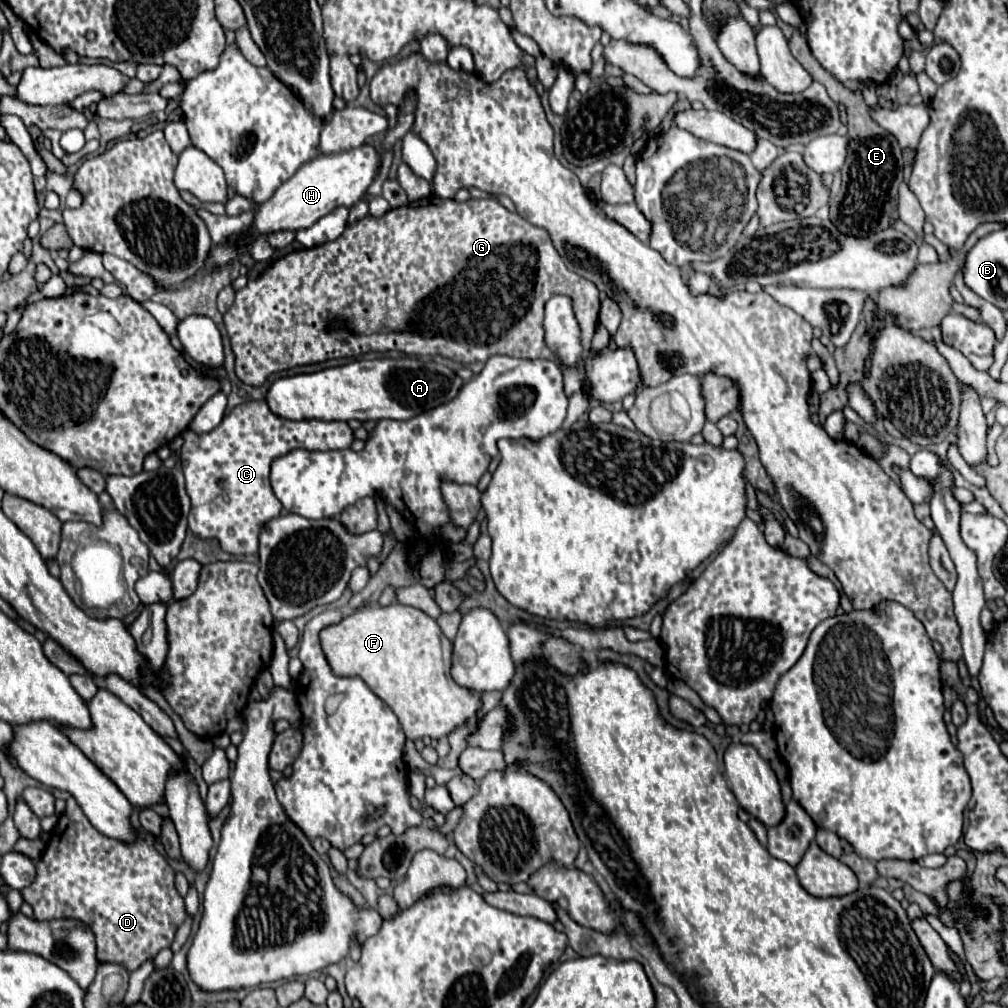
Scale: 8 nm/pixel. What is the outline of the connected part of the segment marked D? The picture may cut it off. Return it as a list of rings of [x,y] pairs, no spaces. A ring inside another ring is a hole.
[[[73,797],[67,799],[67,809],[59,817],[59,823],[51,831],[43,857],[35,863],[37,877],[31,887],[23,889],[23,901],[33,907],[37,921],[53,919],[77,919],[91,927],[97,943],[97,959],[101,963],[117,963],[129,971],[139,969],[147,959],[155,957],[161,949],[173,943],[177,927],[185,921],[183,897],[175,889],[175,873],[163,855],[155,849],[155,837],[137,831],[139,841],[127,845],[99,833],[79,809]]]

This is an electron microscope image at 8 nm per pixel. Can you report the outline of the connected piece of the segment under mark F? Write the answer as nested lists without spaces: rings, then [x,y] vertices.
[[[389,605],[389,607],[361,607],[353,611],[349,617],[345,617],[339,625],[327,627],[321,633],[321,645],[327,655],[327,661],[335,675],[339,677],[361,677],[367,687],[385,701],[391,711],[399,717],[399,723],[403,727],[403,733],[407,739],[417,741],[423,737],[441,739],[453,733],[459,725],[465,723],[465,719],[473,717],[481,709],[481,695],[461,687],[451,677],[451,655],[453,655],[453,643],[443,635],[441,627],[435,619],[425,615],[423,611],[409,607],[409,605]]]

